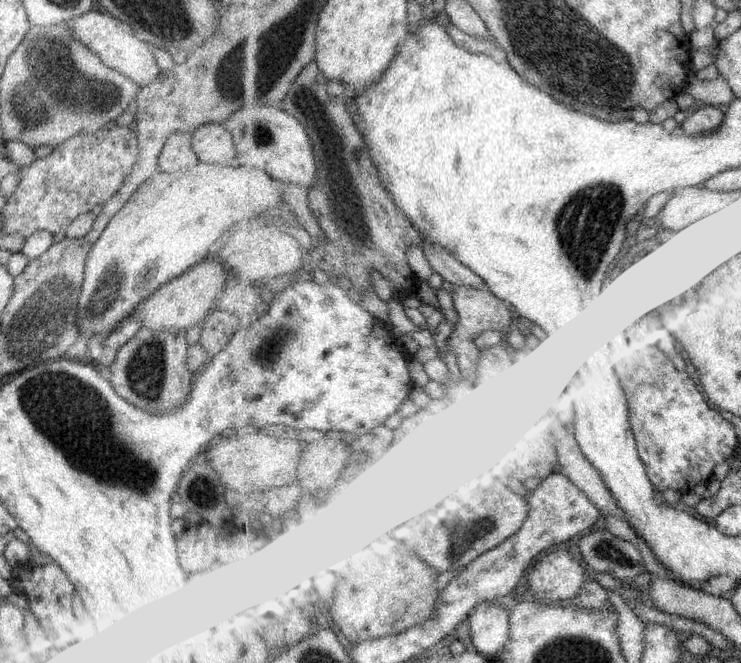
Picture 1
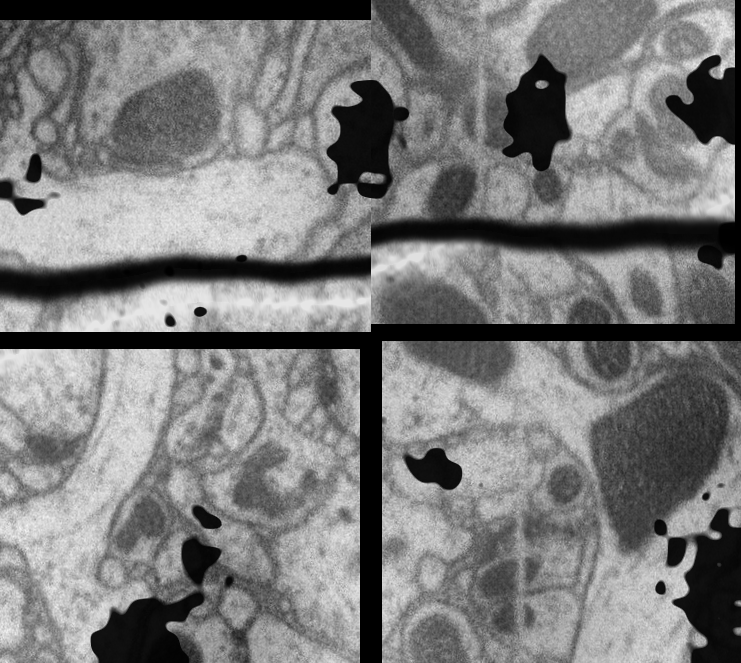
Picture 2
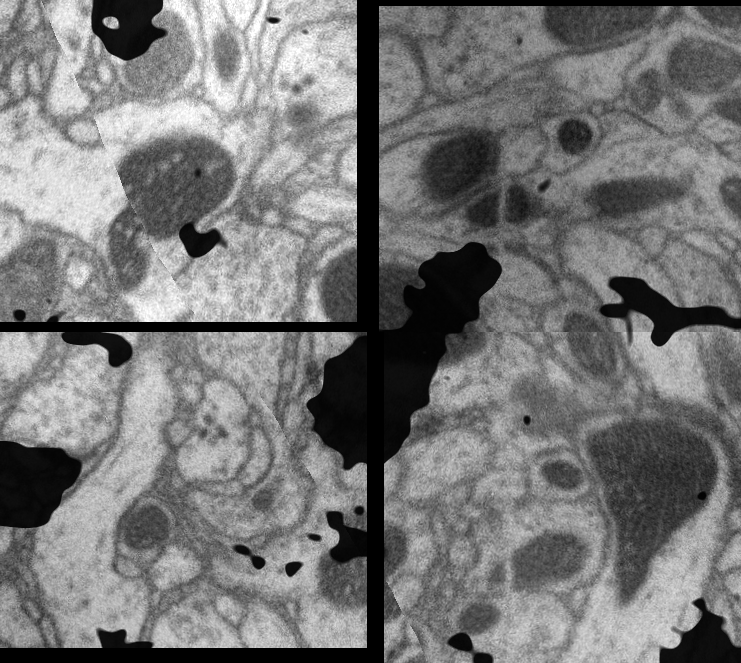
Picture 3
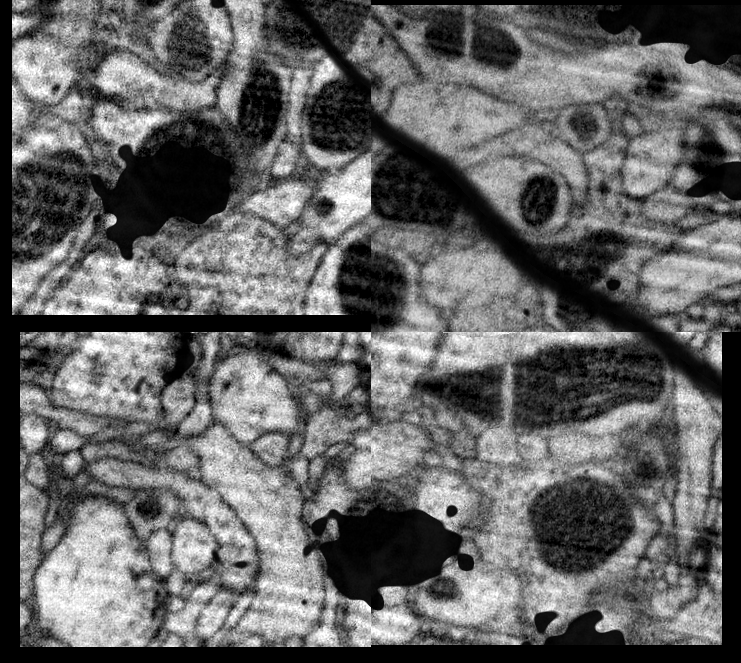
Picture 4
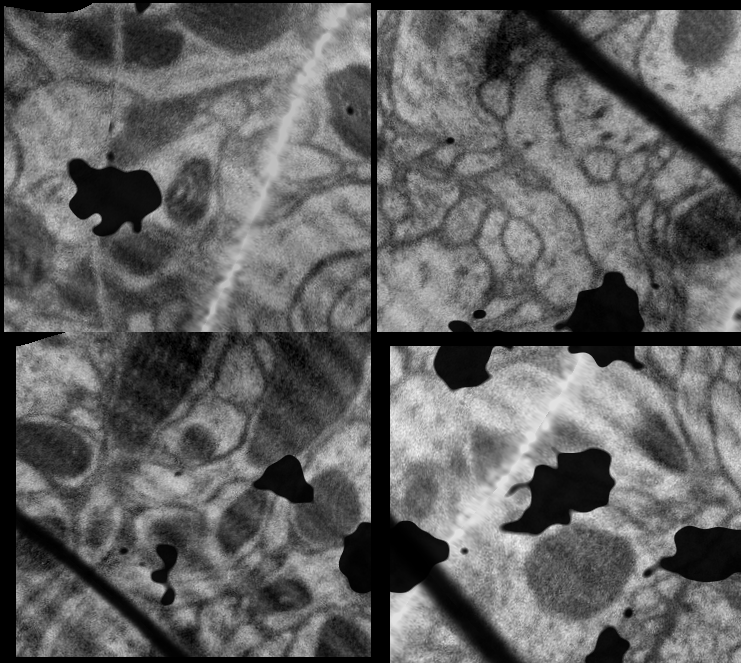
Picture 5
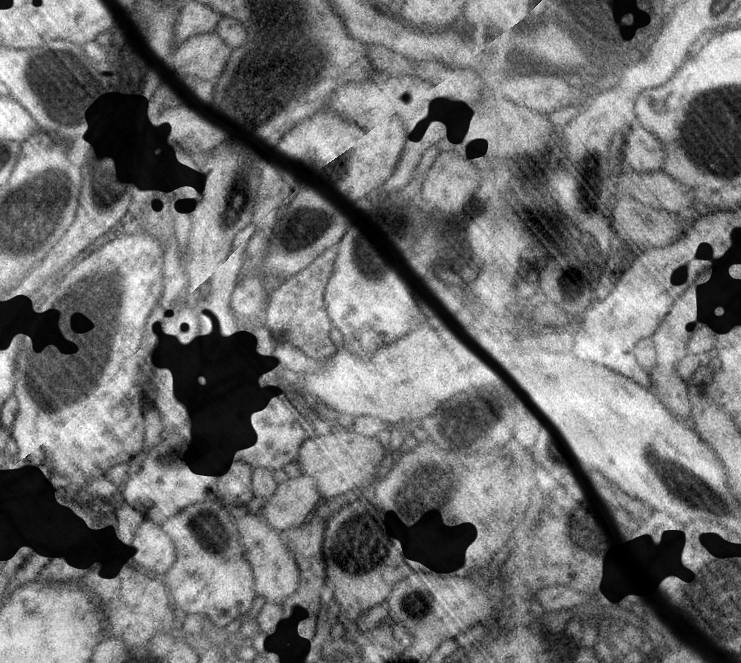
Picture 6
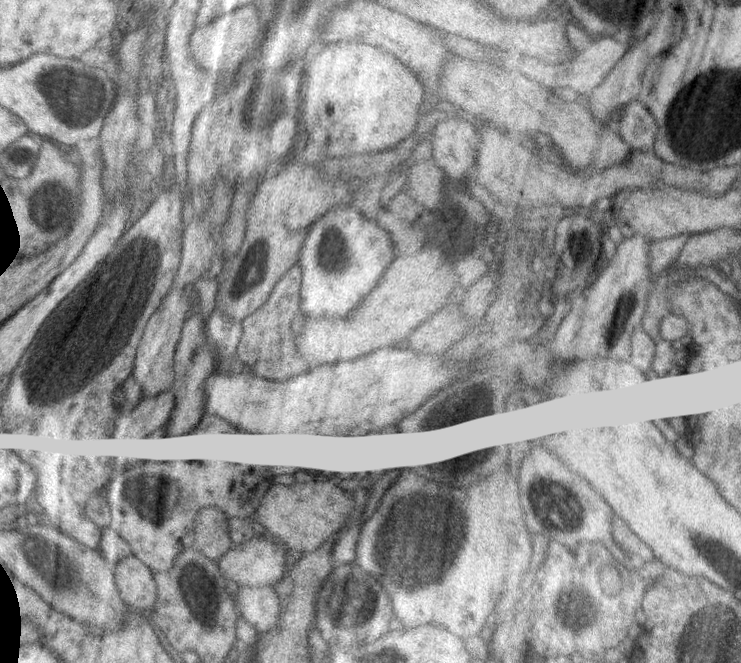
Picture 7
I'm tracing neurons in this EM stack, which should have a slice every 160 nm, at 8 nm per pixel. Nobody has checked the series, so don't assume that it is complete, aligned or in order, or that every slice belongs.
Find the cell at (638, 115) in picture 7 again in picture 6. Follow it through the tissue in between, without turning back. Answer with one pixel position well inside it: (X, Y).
(646, 153)

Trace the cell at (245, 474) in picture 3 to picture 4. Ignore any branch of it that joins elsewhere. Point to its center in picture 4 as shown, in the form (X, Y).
(271, 448)

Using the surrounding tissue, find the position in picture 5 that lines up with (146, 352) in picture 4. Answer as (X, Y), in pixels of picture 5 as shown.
(461, 49)

